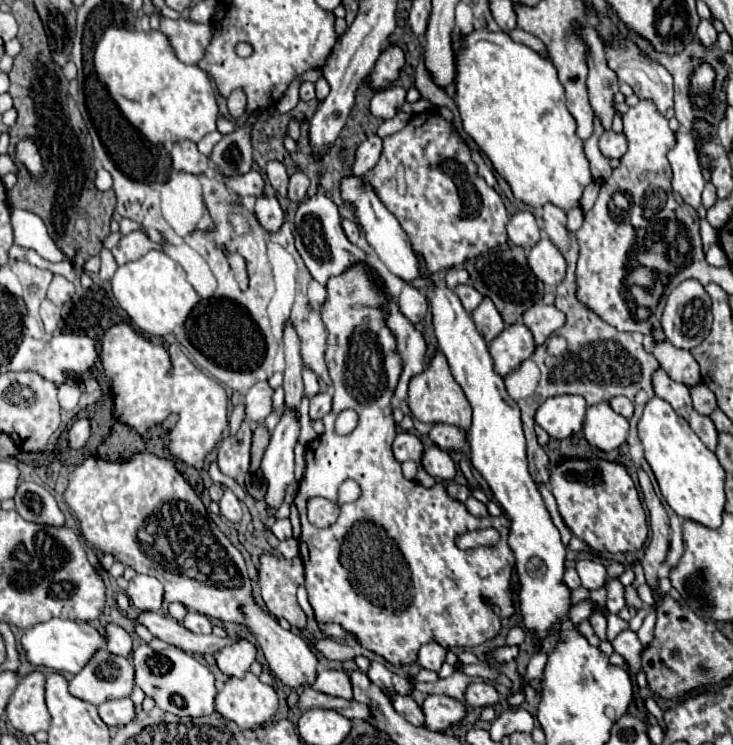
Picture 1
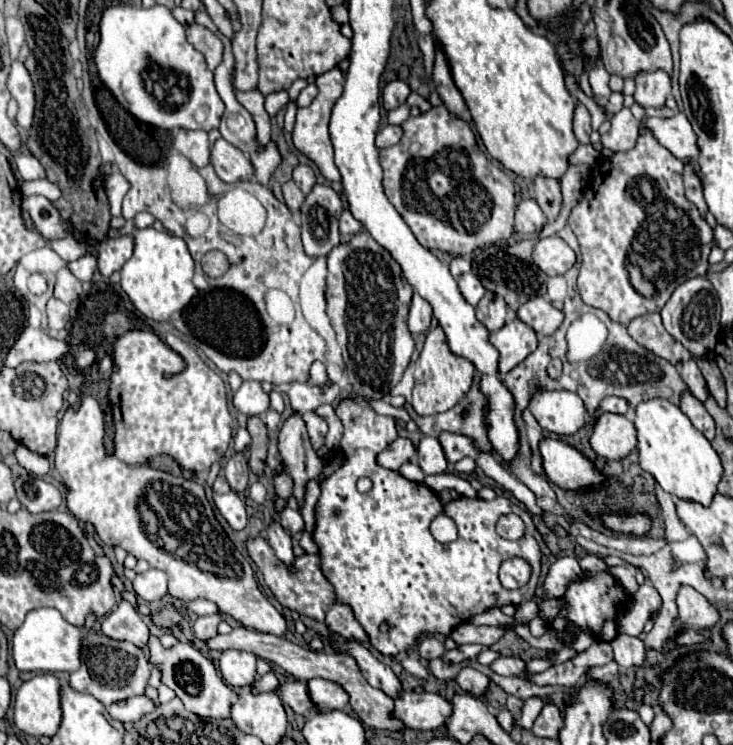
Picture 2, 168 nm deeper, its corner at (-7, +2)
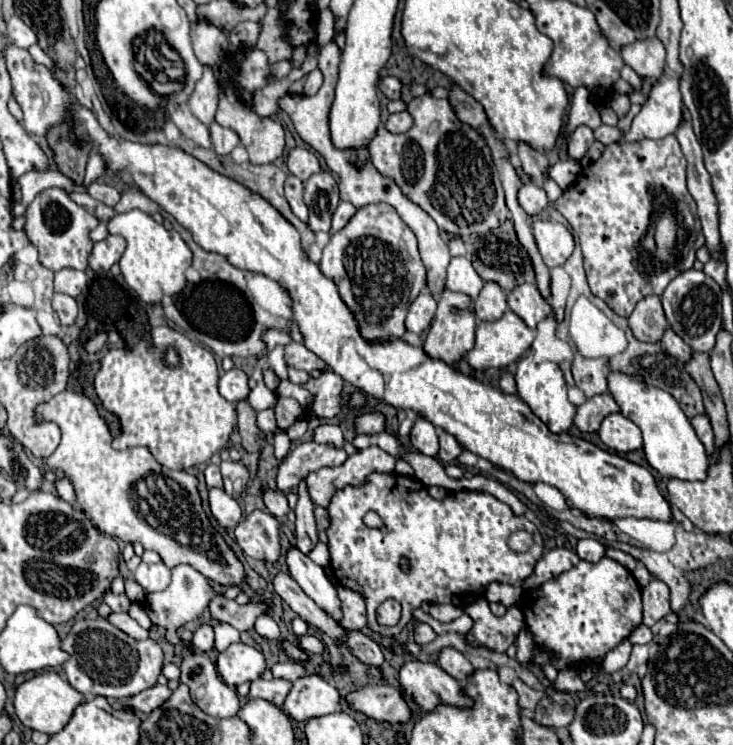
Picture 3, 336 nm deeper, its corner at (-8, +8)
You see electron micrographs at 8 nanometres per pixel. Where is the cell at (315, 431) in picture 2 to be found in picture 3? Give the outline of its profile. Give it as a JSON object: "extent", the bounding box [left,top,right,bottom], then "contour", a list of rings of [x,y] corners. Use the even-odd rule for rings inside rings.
{"extent":[314,424,344,448],"contour":[[[322,424],[316,428],[314,432],[314,440],[320,444],[330,444],[334,448],[342,448],[344,446],[344,436],[342,430],[336,424]]]}

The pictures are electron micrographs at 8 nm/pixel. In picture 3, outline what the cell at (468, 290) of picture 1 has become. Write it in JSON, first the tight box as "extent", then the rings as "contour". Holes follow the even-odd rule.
{"extent":[446,256,484,298],"contour":[[[466,256],[452,258],[452,262],[448,266],[448,278],[446,278],[448,290],[464,292],[470,298],[476,298],[482,286],[484,286],[484,280],[476,274],[476,270],[472,268],[472,264]]]}

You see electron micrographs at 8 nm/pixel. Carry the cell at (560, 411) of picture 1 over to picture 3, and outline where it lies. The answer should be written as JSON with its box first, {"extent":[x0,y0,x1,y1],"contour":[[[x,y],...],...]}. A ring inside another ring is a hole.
{"extent":[516,350,576,434],"contour":[[[532,350],[518,360],[516,364],[516,388],[518,388],[518,396],[530,406],[530,410],[548,426],[548,430],[552,434],[560,434],[566,432],[572,426],[572,418],[576,414],[576,406],[568,400],[566,394],[566,382],[562,376],[562,370],[558,368],[558,364],[554,362],[534,362]]]}

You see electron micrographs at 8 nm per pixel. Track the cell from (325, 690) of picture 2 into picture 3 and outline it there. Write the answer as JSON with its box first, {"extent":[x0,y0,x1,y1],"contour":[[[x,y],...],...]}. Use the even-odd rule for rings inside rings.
{"extent":[282,674,340,722],"contour":[[[312,674],[302,676],[292,684],[282,704],[282,710],[296,722],[306,722],[310,718],[336,712],[338,702],[340,702],[338,690],[332,684],[320,680],[316,674]]]}

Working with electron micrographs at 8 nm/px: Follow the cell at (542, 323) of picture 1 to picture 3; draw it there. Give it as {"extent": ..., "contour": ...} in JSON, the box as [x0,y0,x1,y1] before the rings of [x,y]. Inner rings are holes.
{"extent":[508,284,552,328],"contour":[[[520,284],[508,294],[508,308],[516,312],[530,328],[552,314],[550,304],[540,296],[534,284]]]}

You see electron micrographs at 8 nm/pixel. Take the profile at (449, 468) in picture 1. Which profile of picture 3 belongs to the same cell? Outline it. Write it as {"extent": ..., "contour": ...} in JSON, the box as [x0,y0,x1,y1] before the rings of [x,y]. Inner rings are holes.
{"extent":[410,418,438,458],"contour":[[[418,418],[414,422],[414,426],[412,426],[410,442],[412,442],[412,446],[418,452],[436,458],[436,452],[438,452],[438,434],[436,434],[436,428],[432,426],[432,422],[428,422],[424,418]]]}

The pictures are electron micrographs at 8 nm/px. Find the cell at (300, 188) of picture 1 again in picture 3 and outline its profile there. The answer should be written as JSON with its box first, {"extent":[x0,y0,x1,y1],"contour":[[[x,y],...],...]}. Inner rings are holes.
{"extent":[286,146,320,182],"contour":[[[296,146],[296,148],[292,148],[292,150],[288,152],[286,164],[288,164],[288,170],[290,170],[296,178],[300,178],[302,182],[306,182],[312,174],[320,172],[320,162],[318,162],[318,158],[316,158],[308,148],[300,148],[300,146]]]}

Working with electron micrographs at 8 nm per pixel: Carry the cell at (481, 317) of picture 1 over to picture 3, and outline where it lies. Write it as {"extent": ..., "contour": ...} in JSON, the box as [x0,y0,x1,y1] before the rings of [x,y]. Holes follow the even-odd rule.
{"extent":[474,282,506,320],"contour":[[[486,282],[474,300],[476,318],[480,320],[498,320],[506,310],[506,292],[496,282]]]}

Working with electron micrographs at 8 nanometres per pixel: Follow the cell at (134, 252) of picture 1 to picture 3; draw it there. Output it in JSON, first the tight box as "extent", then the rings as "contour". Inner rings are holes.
{"extent":[88,236,126,272],"contour":[[[108,236],[100,242],[94,242],[94,248],[88,258],[88,266],[96,272],[106,272],[110,270],[112,264],[120,260],[120,256],[124,254],[124,248],[126,244],[122,236]]]}

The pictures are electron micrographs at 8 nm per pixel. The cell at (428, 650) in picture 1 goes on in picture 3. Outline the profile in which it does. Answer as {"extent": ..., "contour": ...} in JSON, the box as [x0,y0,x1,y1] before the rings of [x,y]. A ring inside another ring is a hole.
{"extent":[414,622,436,646],"contour":[[[424,622],[416,624],[416,628],[414,628],[414,640],[416,640],[416,644],[424,646],[424,644],[432,642],[434,638],[436,638],[436,632],[428,624],[424,624]]]}

